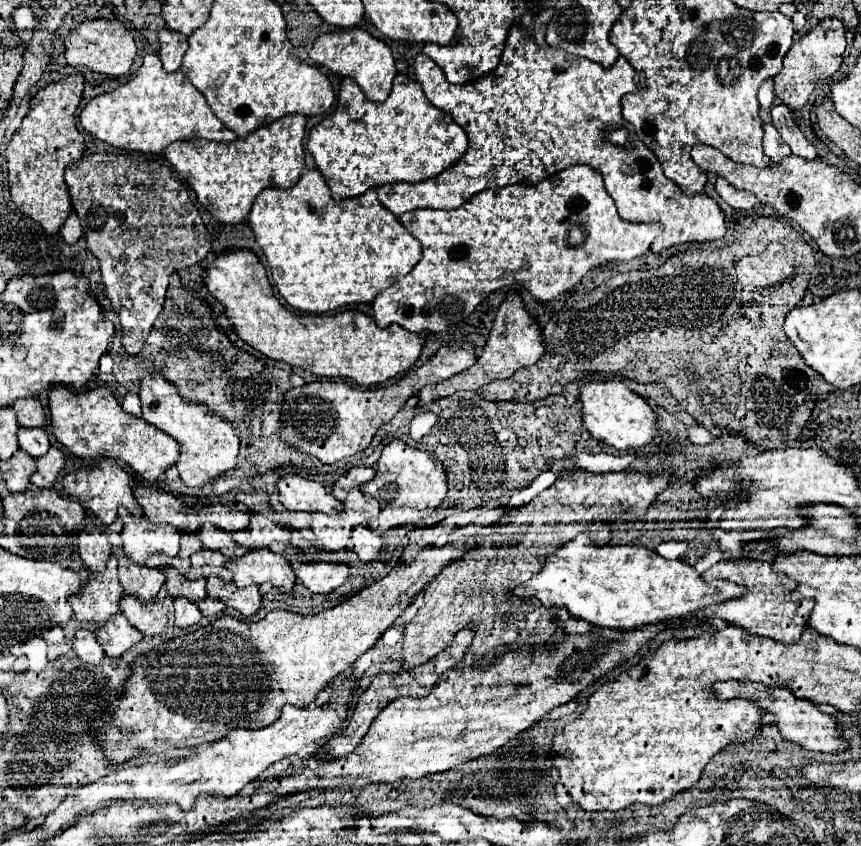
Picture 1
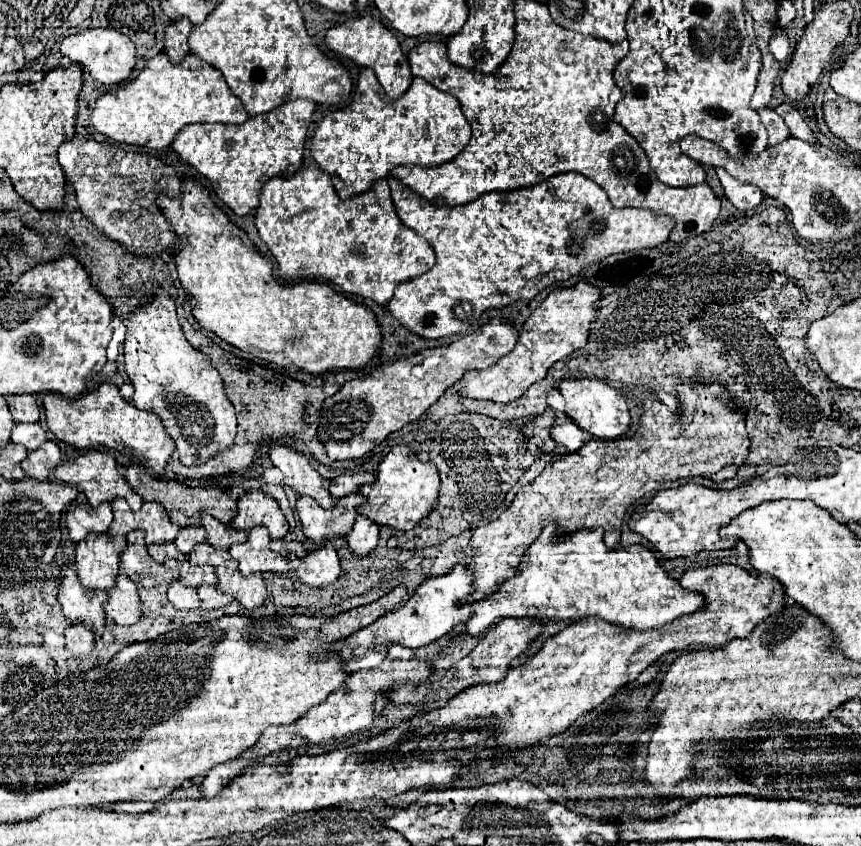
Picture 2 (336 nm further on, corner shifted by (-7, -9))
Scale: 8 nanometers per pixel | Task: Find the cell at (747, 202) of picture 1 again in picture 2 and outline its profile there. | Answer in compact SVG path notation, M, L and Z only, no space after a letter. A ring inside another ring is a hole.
M717 168L717 176L719 176L719 182L725 190L725 196L729 198L729 202L737 208L737 210L751 210L751 208L757 208L763 200L763 194L757 186L751 186L751 184L743 184L739 180L735 180L733 176L729 176L725 172L725 168Z

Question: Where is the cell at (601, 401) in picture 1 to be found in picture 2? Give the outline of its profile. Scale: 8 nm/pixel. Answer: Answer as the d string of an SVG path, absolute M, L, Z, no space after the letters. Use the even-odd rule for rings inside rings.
M563 380L559 390L565 398L565 414L571 416L583 430L595 438L621 438L631 430L631 414L625 398L609 384L601 380Z

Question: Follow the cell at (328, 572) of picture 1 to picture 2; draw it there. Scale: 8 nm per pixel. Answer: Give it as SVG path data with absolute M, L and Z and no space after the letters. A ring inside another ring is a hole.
M325 544L319 550L309 552L305 558L291 560L297 578L313 588L325 588L337 582L341 574L341 564L337 550L331 544Z

